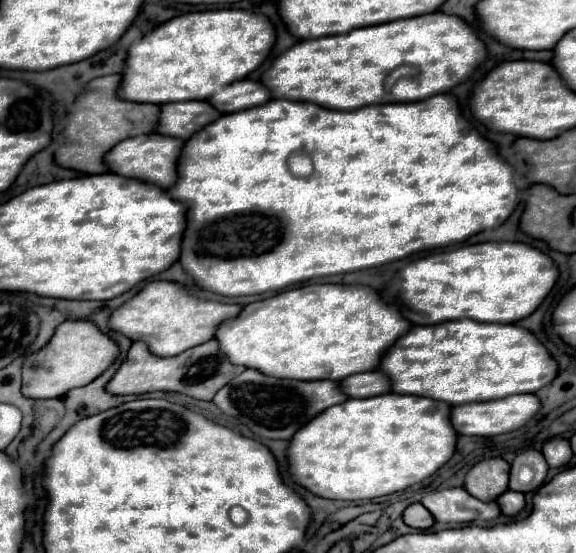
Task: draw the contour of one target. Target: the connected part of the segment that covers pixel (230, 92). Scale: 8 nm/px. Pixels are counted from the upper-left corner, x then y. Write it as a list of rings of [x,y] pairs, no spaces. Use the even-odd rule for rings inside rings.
[[[252,79],[236,81],[234,85],[226,85],[218,89],[208,101],[220,111],[220,113],[234,113],[242,109],[250,109],[262,103],[268,103],[272,99],[270,91],[266,91],[266,85]]]

